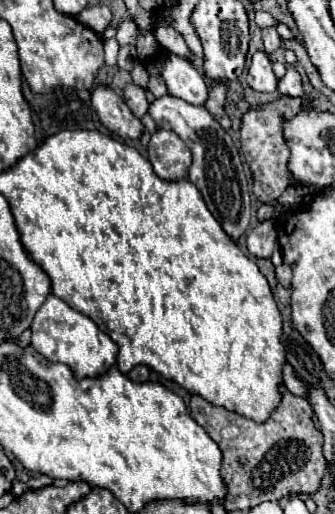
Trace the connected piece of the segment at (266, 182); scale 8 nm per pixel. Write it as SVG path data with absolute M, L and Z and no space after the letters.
M280 98L270 104L256 106L244 114L242 130L240 130L242 152L254 176L254 194L262 202L274 202L292 184L290 174L288 174L290 150L282 140L282 118L292 118L302 106L304 104L300 98Z

